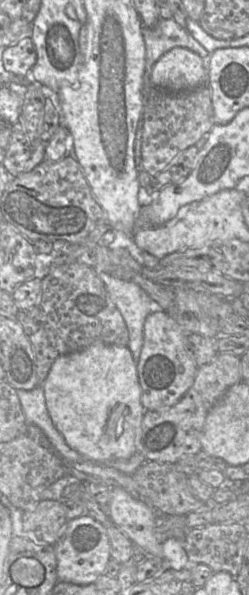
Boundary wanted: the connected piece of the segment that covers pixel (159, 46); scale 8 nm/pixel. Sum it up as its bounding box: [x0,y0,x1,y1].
[143,17,208,104]

